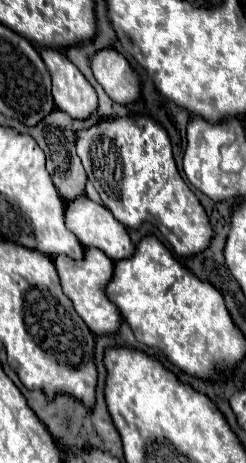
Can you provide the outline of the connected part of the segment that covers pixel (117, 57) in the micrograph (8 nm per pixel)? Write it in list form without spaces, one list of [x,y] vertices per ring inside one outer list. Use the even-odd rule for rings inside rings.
[[[104,48],[90,58],[94,78],[116,104],[130,104],[140,98],[140,80],[128,60],[112,48]]]

